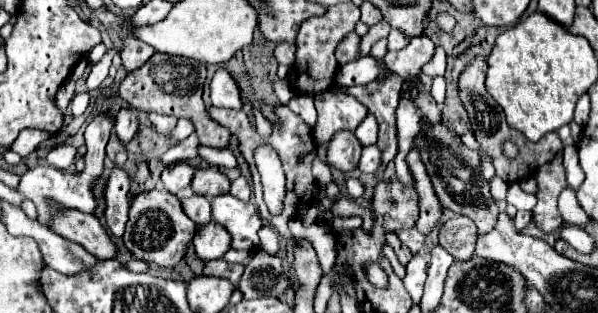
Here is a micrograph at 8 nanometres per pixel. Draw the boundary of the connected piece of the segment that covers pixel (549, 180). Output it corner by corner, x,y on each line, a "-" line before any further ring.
556,154
552,162
546,166
540,166
534,174
538,184
538,204
532,210
532,220
538,230
542,232
556,232
562,226
562,216
558,212
558,196
568,186
566,184
566,172
562,164
562,154

